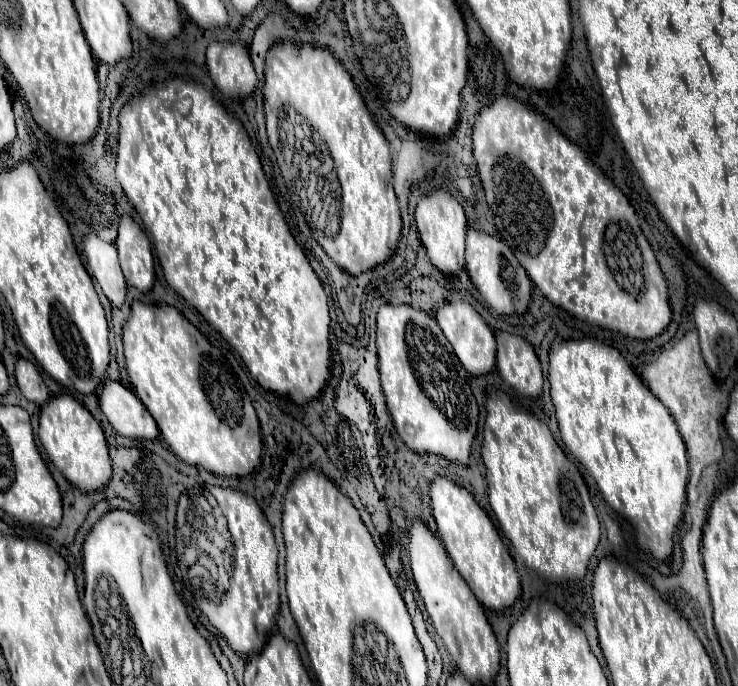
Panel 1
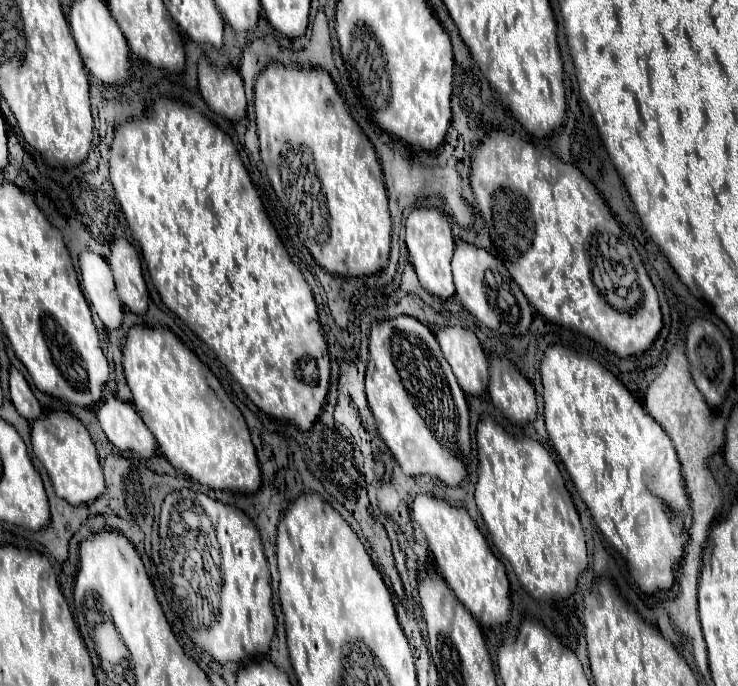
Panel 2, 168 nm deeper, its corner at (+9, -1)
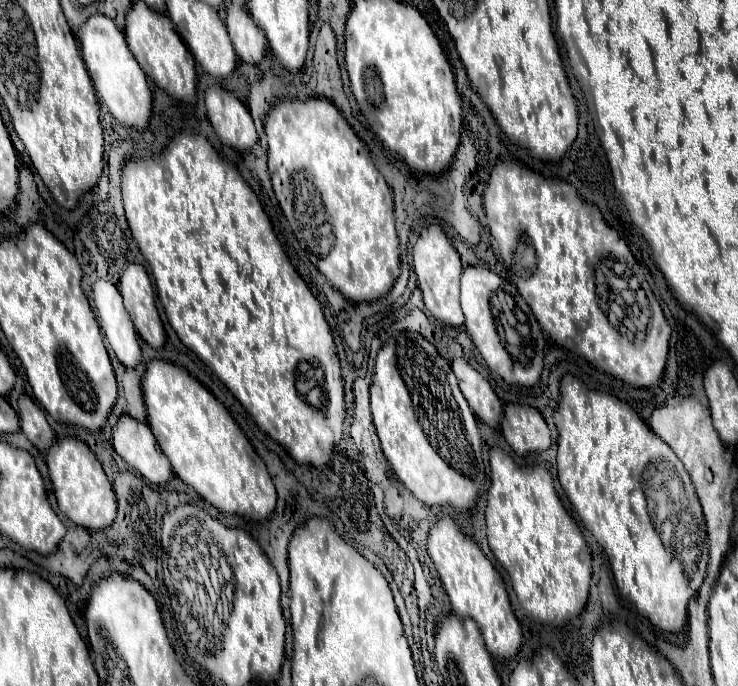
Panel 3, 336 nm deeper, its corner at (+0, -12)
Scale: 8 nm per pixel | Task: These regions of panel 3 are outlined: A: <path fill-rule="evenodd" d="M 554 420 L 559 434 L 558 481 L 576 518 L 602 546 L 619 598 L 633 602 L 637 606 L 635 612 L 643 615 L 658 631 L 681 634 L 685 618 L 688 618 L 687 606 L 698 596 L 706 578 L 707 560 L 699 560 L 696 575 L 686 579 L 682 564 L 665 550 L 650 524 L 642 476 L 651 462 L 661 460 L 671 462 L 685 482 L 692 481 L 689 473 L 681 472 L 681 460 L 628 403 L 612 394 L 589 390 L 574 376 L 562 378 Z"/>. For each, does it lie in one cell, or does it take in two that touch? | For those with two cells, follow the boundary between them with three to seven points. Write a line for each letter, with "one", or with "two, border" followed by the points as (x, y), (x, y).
A: one

